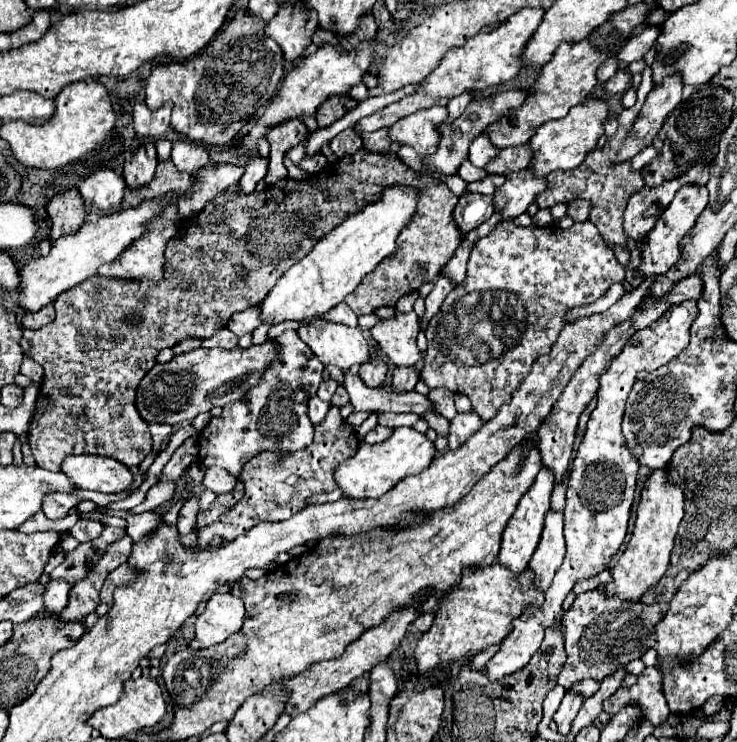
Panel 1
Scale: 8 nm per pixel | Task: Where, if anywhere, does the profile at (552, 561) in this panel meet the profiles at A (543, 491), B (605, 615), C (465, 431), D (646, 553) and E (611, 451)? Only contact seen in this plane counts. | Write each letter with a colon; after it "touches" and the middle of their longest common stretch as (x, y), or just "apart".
A: touches (539, 539)
B: apart
C: apart
D: apart
E: touches (563, 555)

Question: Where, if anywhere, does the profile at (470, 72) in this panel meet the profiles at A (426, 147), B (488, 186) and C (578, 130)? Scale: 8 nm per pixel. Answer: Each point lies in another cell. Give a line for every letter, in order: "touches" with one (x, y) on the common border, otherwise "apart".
A: touches (417, 111)
B: apart
C: apart

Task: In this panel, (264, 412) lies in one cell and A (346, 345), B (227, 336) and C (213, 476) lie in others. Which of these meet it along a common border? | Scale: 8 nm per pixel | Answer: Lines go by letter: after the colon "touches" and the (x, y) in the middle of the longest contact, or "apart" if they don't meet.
A: touches (309, 348)
B: apart
C: touches (224, 469)

